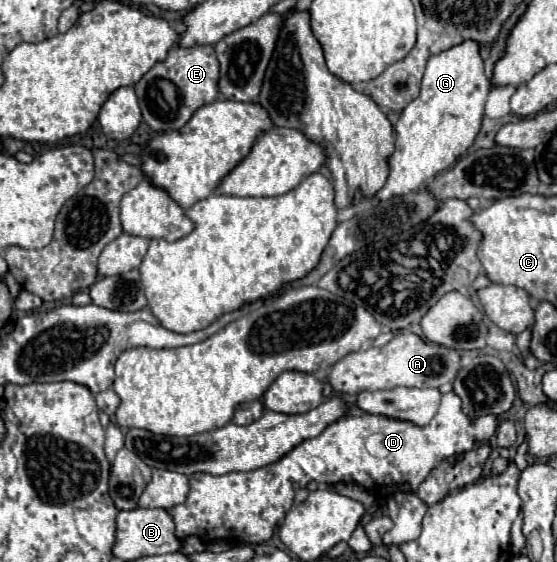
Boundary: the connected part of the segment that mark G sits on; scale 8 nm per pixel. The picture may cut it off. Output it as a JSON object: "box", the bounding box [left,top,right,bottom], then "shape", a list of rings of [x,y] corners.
{"box":[373,42,491,200],"shape":[[[463,42],[443,54],[431,56],[427,62],[419,96],[401,112],[401,118],[395,126],[395,152],[387,158],[389,178],[373,198],[389,200],[393,196],[417,192],[425,180],[451,168],[467,152],[467,148],[473,144],[481,128],[481,114],[489,90],[491,90],[491,82],[483,74],[483,60],[479,56],[479,46],[475,46],[475,42]]]}

